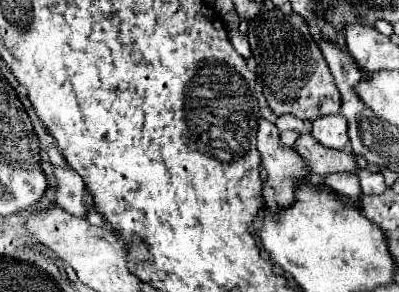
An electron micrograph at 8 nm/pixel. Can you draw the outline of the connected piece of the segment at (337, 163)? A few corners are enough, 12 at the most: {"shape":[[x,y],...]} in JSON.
{"shape":[[302,133],[294,149],[314,175],[358,173],[356,157]]}

